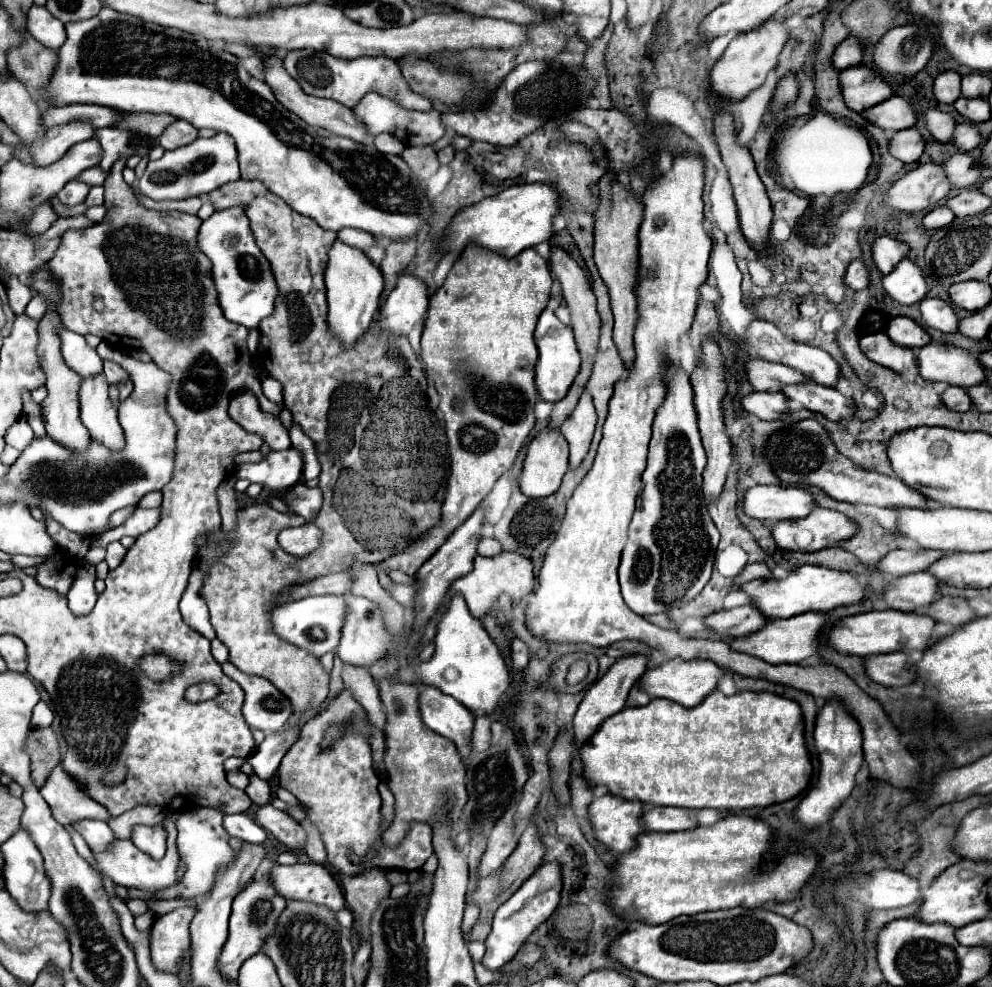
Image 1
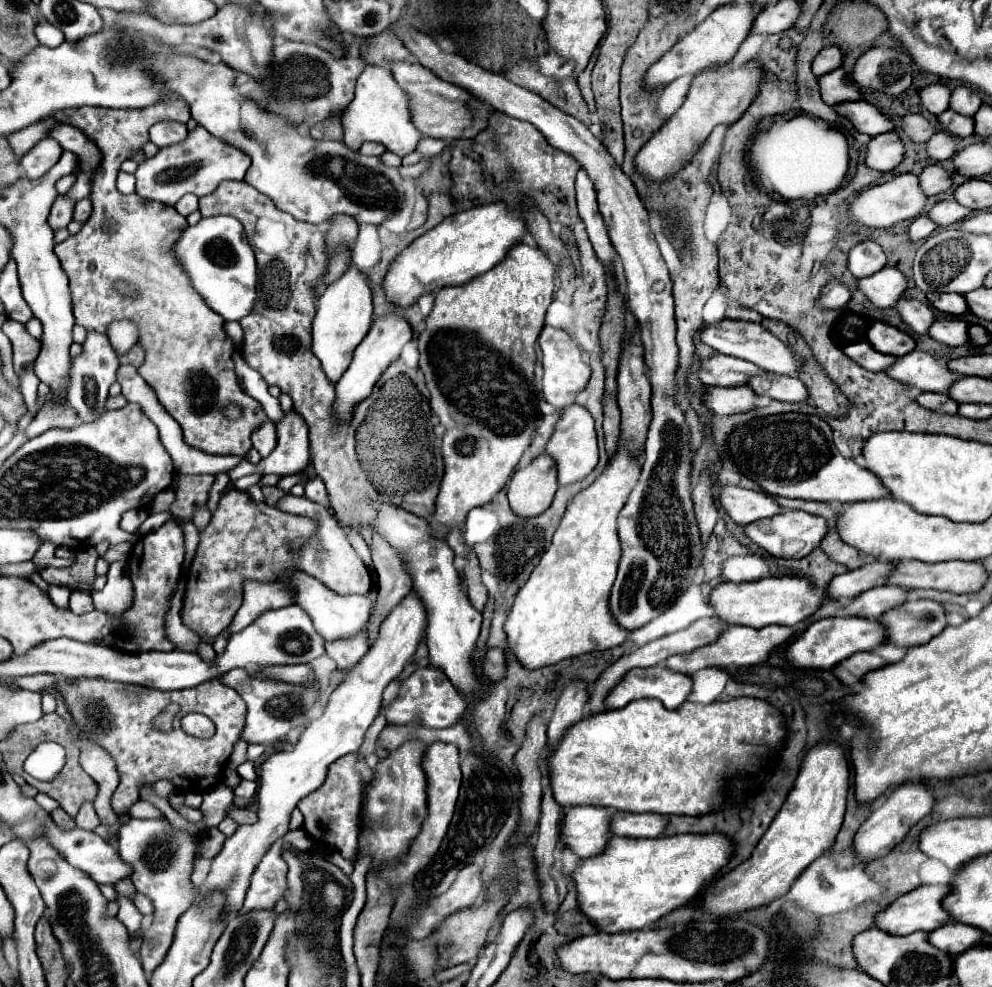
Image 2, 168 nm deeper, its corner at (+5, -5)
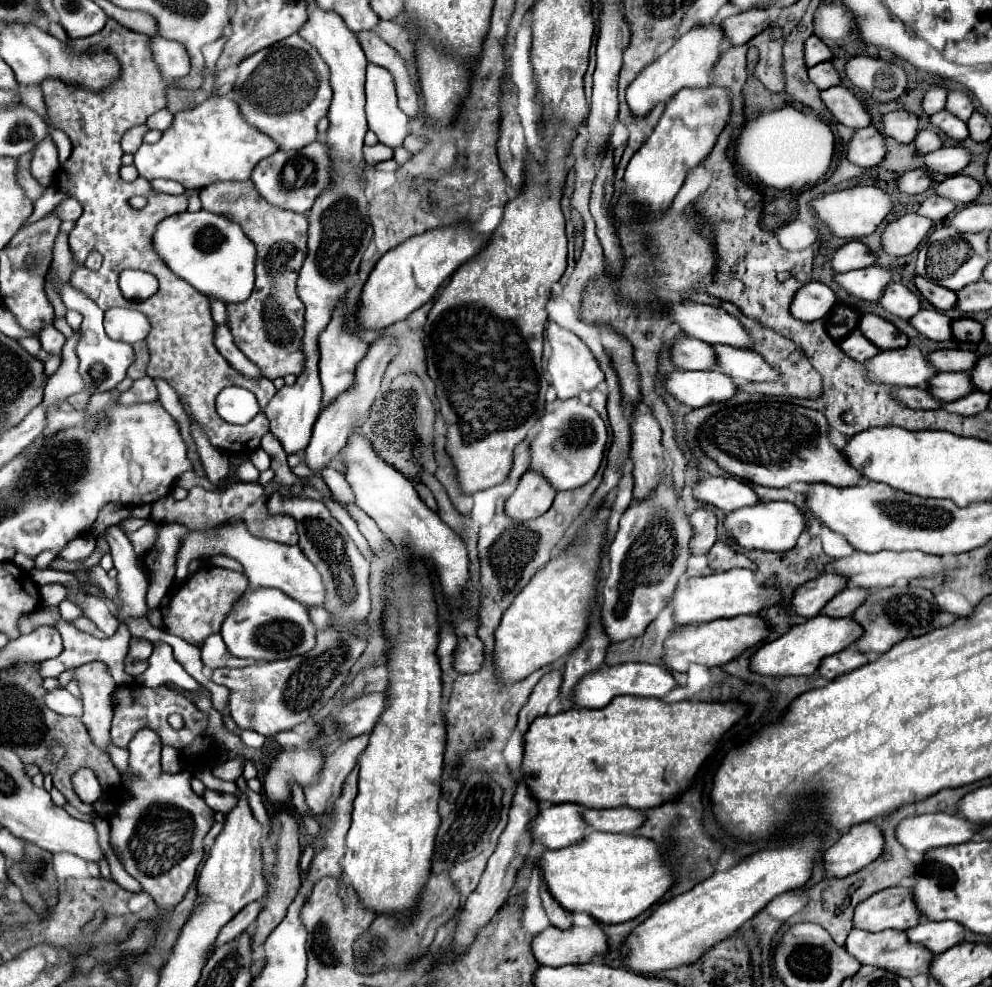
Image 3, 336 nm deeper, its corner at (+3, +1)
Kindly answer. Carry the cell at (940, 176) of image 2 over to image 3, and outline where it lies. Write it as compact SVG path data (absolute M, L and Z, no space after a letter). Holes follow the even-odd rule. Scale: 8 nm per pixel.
M914 169L914 171L906 171L898 181L896 181L896 189L904 195L916 195L922 193L930 187L930 177L926 173L926 169Z

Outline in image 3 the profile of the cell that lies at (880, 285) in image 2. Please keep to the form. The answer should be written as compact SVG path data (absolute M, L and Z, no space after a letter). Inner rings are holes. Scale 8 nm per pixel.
M864 267L856 271L846 271L834 277L834 281L850 295L866 301L878 301L882 289L890 283L890 271L882 267Z

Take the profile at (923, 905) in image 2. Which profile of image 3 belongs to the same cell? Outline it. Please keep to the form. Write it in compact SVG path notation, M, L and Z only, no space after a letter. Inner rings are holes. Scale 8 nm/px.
M890 887L878 891L866 901L858 903L854 909L854 927L870 933L884 929L908 929L918 925L920 913L912 901L910 889Z

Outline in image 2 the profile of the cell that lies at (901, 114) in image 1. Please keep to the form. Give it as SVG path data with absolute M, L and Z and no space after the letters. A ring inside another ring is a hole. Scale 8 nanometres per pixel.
M852 101L852 103L840 103L836 105L836 111L850 119L850 123L870 137L876 137L880 133L888 133L894 129L894 123L874 105L866 101Z

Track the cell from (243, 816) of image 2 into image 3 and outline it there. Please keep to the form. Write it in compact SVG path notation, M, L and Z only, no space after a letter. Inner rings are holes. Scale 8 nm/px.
M206 789L202 797L208 807L212 807L214 811L222 811L222 813L228 813L236 805L236 797L230 793L218 793L218 791Z

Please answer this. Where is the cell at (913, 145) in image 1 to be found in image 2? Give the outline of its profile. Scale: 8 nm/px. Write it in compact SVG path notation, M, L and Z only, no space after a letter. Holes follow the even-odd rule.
M882 133L872 137L866 153L866 165L876 171L892 171L904 159L904 145L896 133Z

